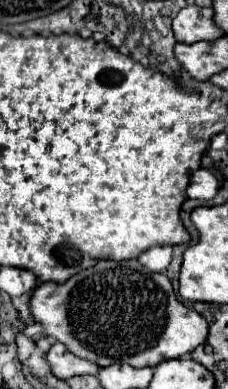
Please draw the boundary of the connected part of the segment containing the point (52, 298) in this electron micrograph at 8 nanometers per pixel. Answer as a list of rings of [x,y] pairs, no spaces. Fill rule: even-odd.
[[[99,260],[95,266],[75,274],[63,284],[43,282],[35,288],[35,294],[31,298],[31,314],[35,322],[45,326],[45,336],[63,342],[75,356],[93,360],[99,366],[109,366],[125,360],[135,368],[157,366],[163,360],[179,358],[207,340],[207,320],[175,298],[171,280],[165,274],[149,272],[139,264],[139,278],[129,280],[127,270],[113,270],[111,266],[113,260]]]

